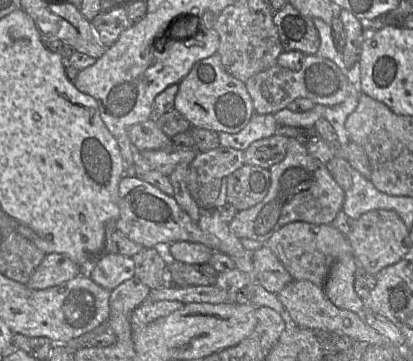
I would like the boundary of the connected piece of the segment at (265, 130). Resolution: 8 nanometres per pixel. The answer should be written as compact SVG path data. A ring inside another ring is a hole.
M254 113L246 126L238 133L218 133L220 145L245 151L253 142L269 138L277 133L274 114Z

